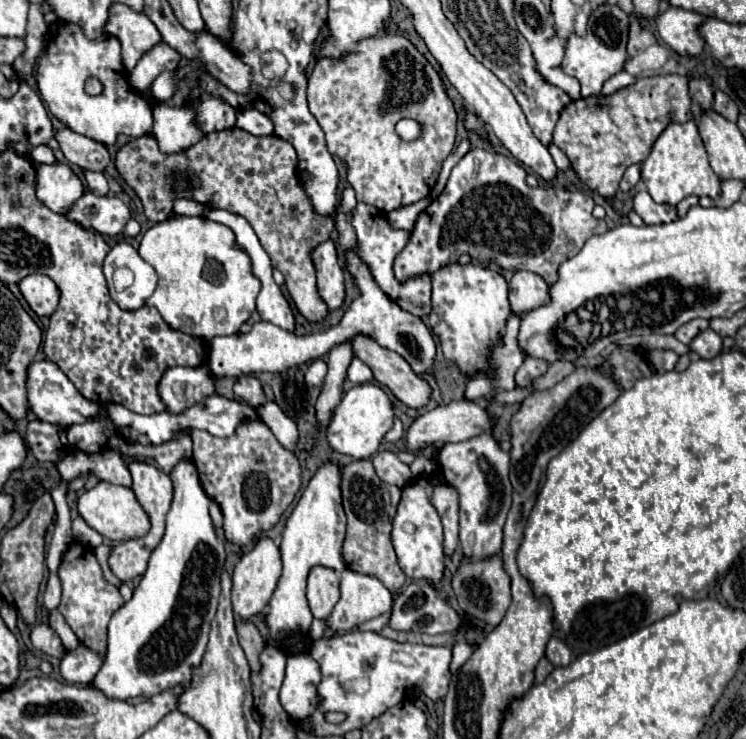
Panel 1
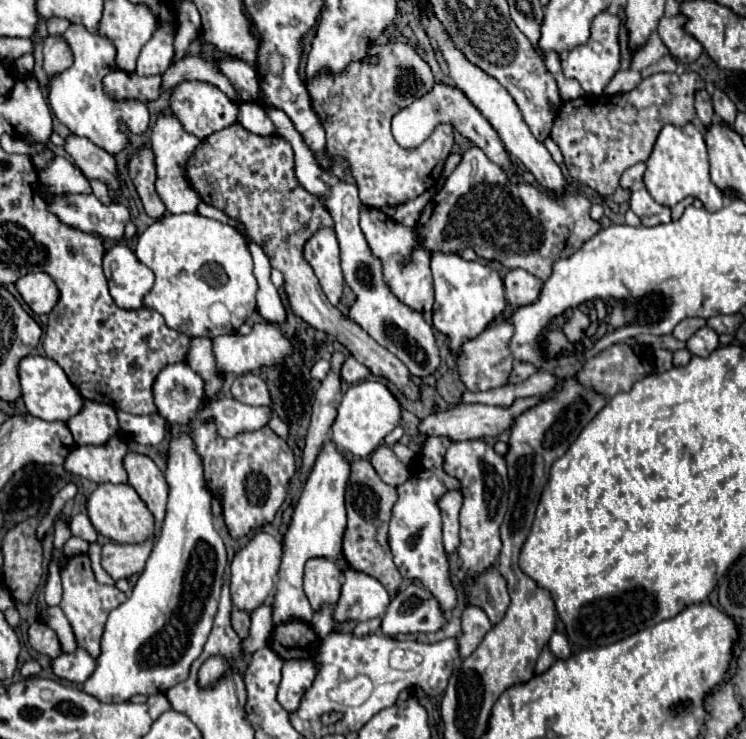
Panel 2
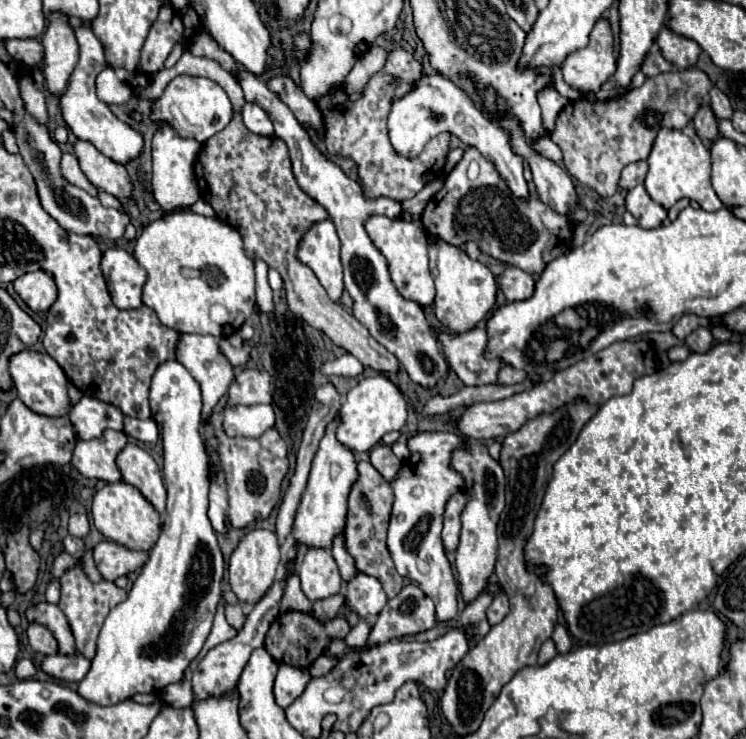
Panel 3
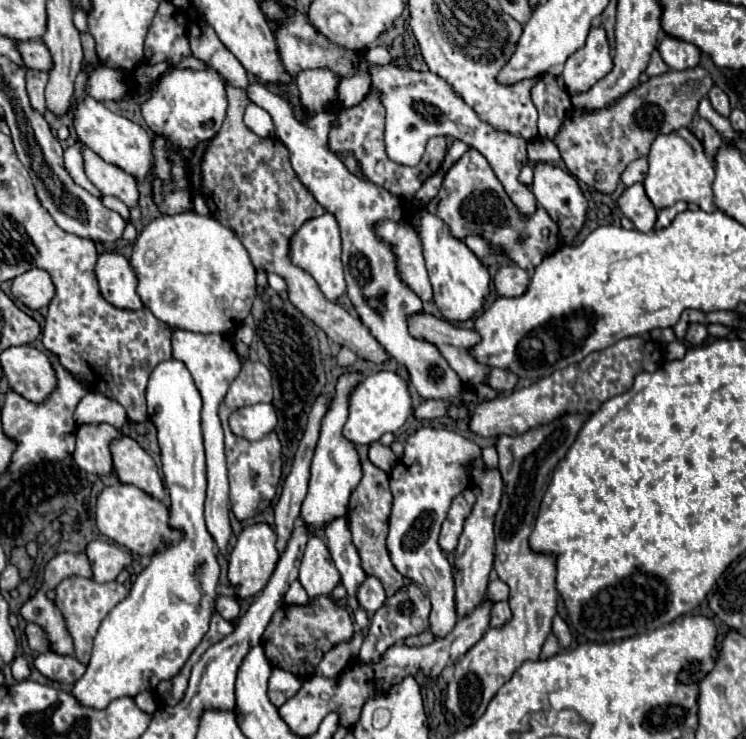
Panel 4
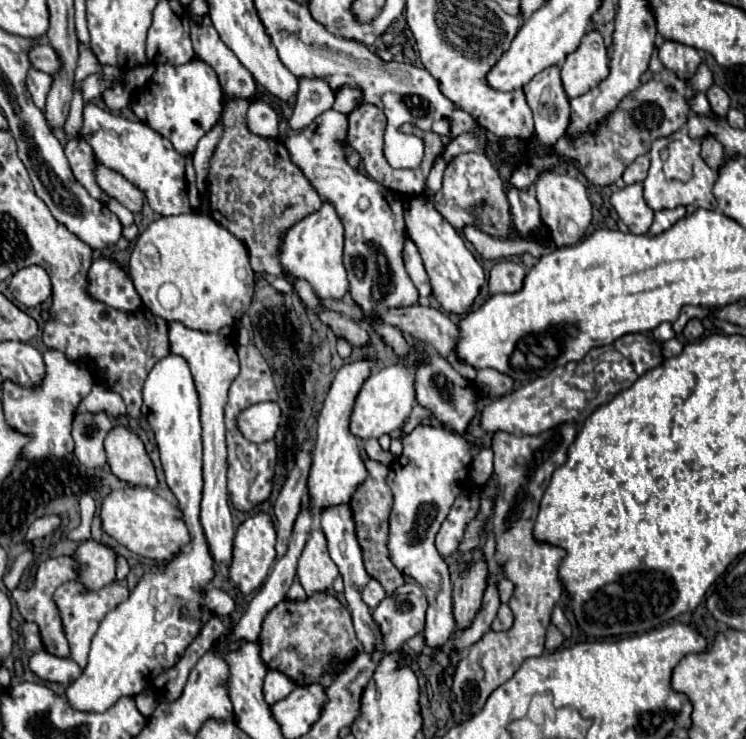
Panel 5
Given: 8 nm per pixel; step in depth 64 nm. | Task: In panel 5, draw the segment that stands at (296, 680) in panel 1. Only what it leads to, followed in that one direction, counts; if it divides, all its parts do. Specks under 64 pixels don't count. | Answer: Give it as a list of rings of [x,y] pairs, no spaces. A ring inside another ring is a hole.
[[[270,670],[268,676],[264,678],[264,700],[268,704],[276,704],[276,702],[284,700],[294,688],[296,688],[294,680],[284,676],[282,672]]]

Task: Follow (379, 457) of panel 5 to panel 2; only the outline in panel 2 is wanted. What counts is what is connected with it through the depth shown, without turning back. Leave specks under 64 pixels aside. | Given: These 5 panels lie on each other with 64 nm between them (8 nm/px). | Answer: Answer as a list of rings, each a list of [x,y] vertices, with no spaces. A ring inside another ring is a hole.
[[[380,446],[376,448],[376,452],[372,452],[372,466],[378,472],[380,480],[384,480],[386,484],[392,486],[400,486],[410,478],[410,468],[406,464],[402,464],[396,454],[392,452],[392,448],[388,446]]]

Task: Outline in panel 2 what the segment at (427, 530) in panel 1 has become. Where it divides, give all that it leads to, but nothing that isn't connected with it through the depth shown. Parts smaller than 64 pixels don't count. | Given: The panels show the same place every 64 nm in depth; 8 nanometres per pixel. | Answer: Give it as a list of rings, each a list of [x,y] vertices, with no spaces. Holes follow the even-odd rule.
[[[426,438],[422,454],[418,456],[420,472],[412,472],[412,476],[398,486],[398,502],[392,512],[388,534],[394,564],[398,566],[400,574],[410,580],[420,580],[432,592],[432,596],[436,596],[440,608],[444,608],[446,612],[456,606],[456,590],[452,588],[448,578],[448,560],[442,546],[442,520],[436,500],[440,500],[446,490],[458,488],[458,480],[442,470],[448,444],[450,440],[444,438]]]

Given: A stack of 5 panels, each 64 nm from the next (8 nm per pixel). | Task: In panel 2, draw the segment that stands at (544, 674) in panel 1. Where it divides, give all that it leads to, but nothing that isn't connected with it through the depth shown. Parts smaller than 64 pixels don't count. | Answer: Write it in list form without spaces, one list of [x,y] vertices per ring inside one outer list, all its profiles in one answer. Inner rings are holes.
[[[544,648],[540,658],[538,658],[538,664],[536,664],[536,674],[544,674],[552,664],[554,664],[554,656],[548,648]]]

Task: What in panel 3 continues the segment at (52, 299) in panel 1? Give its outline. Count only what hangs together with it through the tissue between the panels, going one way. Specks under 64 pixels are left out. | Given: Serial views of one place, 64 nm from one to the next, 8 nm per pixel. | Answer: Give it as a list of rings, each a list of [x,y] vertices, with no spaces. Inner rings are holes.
[[[44,270],[20,276],[14,282],[14,290],[34,312],[46,312],[58,298],[56,284]]]

